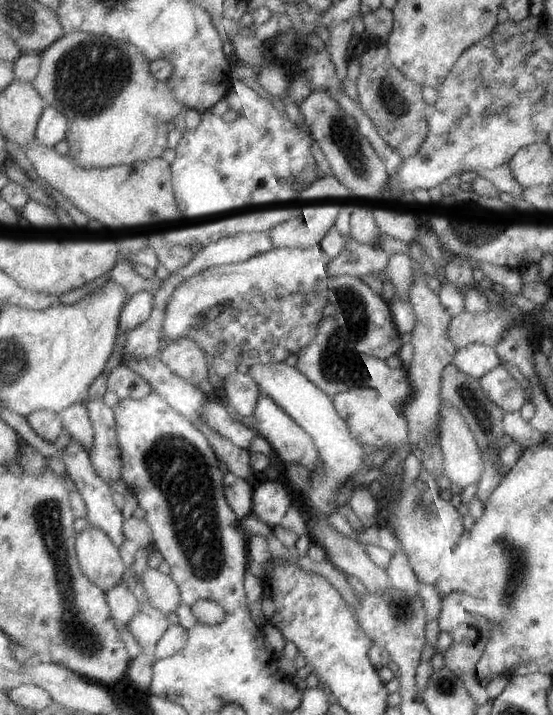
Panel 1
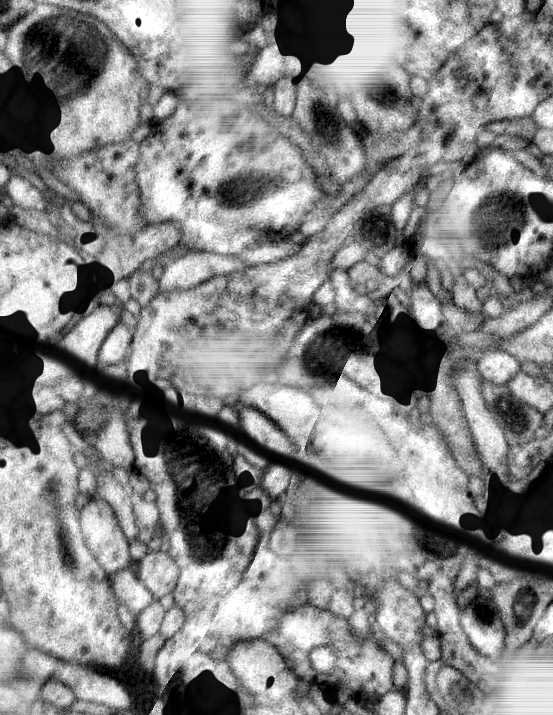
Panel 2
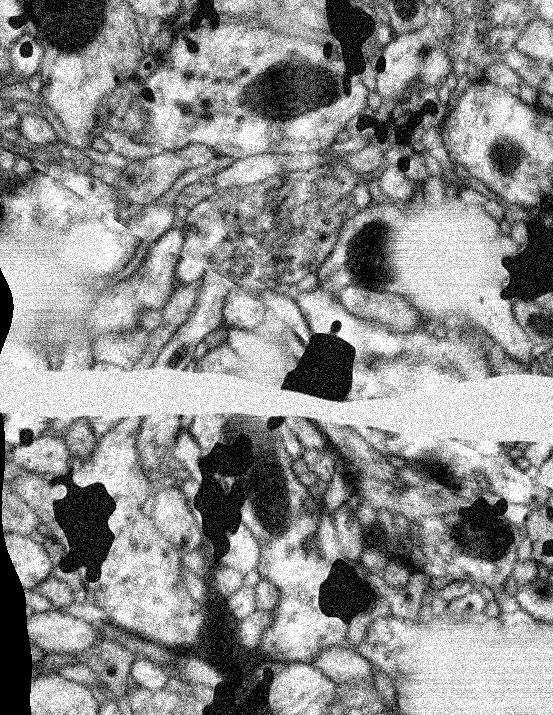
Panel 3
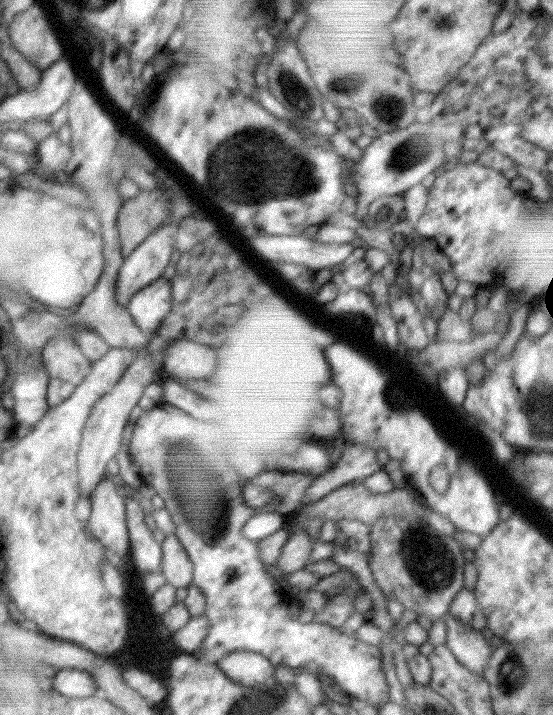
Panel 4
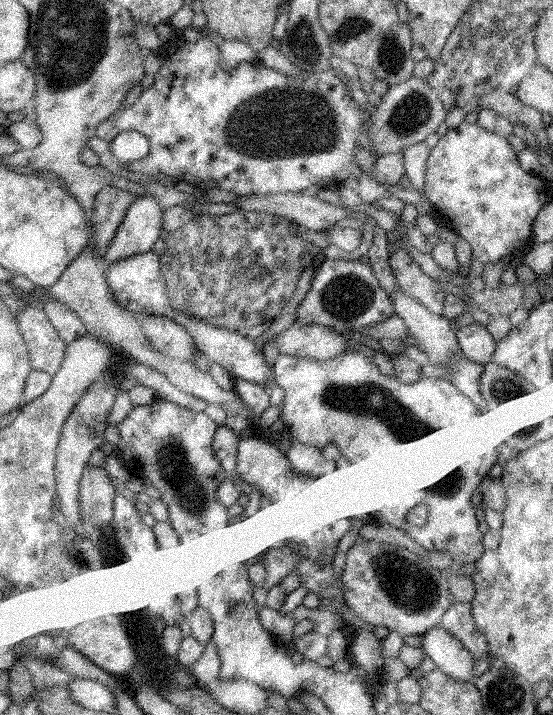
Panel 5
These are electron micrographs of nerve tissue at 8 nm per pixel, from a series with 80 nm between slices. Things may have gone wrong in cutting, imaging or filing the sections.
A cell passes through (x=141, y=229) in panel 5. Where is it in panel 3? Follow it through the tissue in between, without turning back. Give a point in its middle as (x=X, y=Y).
(x=122, y=307)

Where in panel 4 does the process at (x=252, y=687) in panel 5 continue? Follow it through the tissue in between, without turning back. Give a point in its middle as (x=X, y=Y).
(x=248, y=668)

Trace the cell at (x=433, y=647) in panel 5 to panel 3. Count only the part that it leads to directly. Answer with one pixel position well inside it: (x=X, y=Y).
(x=540, y=598)

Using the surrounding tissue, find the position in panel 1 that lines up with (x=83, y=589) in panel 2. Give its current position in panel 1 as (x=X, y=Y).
(x=71, y=598)

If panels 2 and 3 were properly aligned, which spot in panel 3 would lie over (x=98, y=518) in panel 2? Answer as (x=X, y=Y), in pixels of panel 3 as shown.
(x=172, y=512)

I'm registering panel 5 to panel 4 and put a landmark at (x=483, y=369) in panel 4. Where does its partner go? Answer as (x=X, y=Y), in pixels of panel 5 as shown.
(x=515, y=336)

